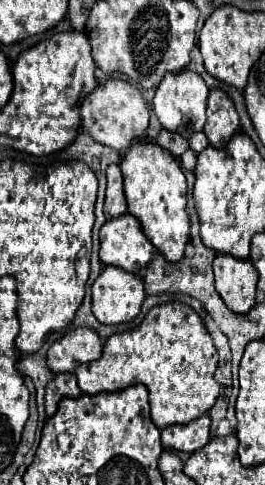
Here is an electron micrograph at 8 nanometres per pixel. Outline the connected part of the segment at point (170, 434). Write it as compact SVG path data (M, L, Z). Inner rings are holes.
M205 414L189 424L175 424L161 430L161 442L165 448L195 452L209 442L209 424L211 418Z

